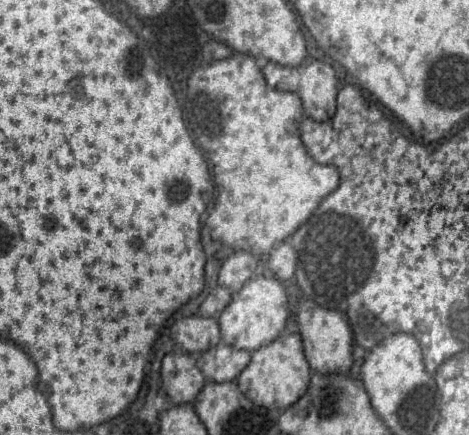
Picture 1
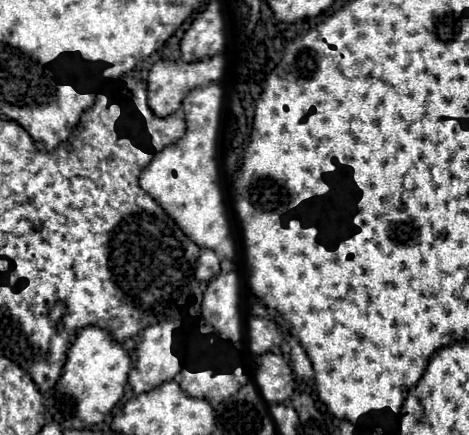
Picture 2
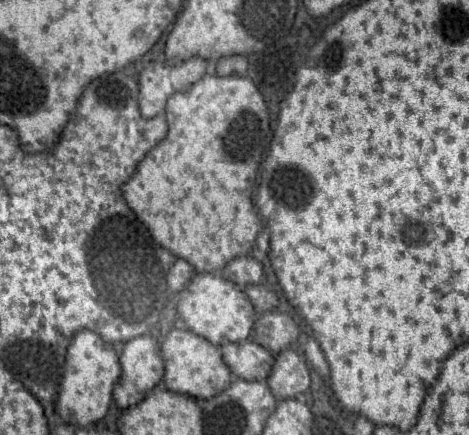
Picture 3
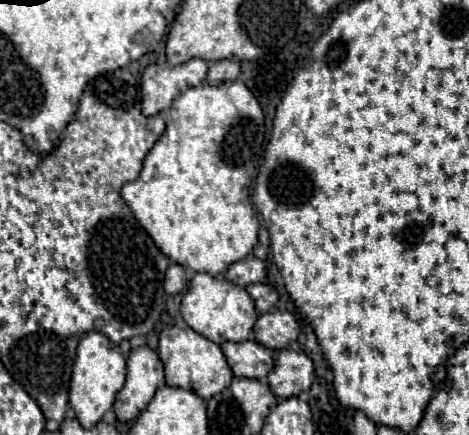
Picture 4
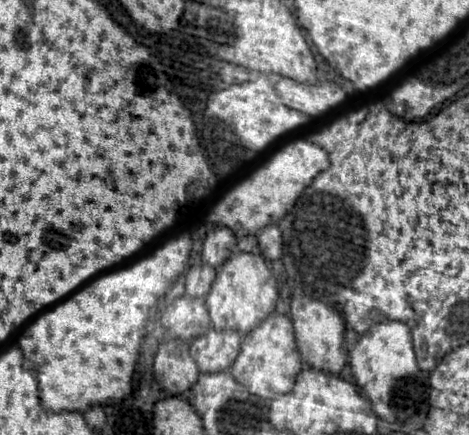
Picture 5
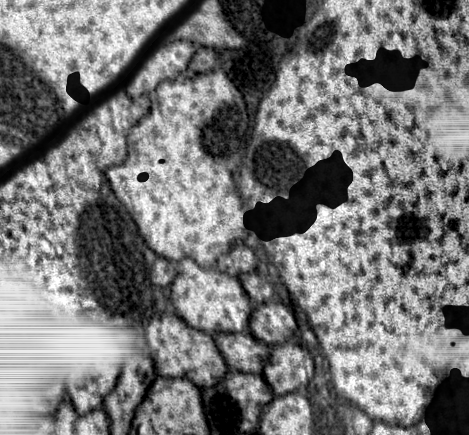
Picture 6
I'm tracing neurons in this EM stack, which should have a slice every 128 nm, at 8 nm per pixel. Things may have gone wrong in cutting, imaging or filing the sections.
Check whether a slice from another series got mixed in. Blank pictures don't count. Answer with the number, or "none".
none

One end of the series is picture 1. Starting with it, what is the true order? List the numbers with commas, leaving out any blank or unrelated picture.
1, 5, 2, 3, 4, 6

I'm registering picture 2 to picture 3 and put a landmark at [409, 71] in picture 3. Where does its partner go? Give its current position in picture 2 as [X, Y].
[398, 73]

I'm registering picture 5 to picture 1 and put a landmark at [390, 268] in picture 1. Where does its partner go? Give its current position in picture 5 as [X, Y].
[382, 255]

